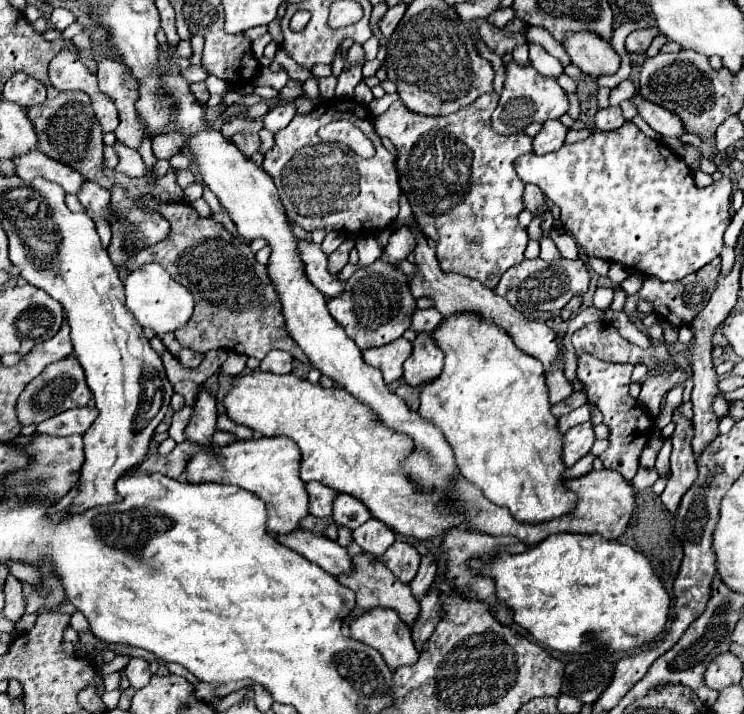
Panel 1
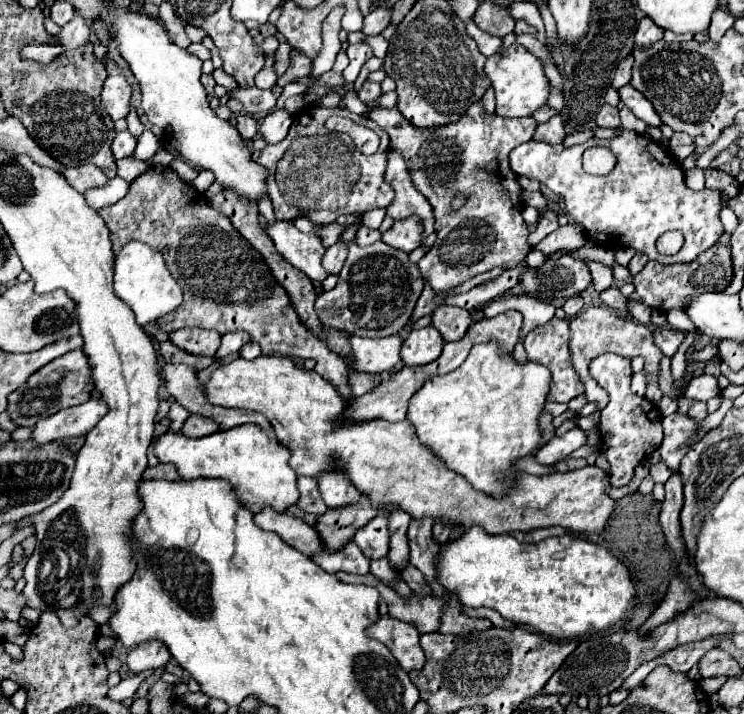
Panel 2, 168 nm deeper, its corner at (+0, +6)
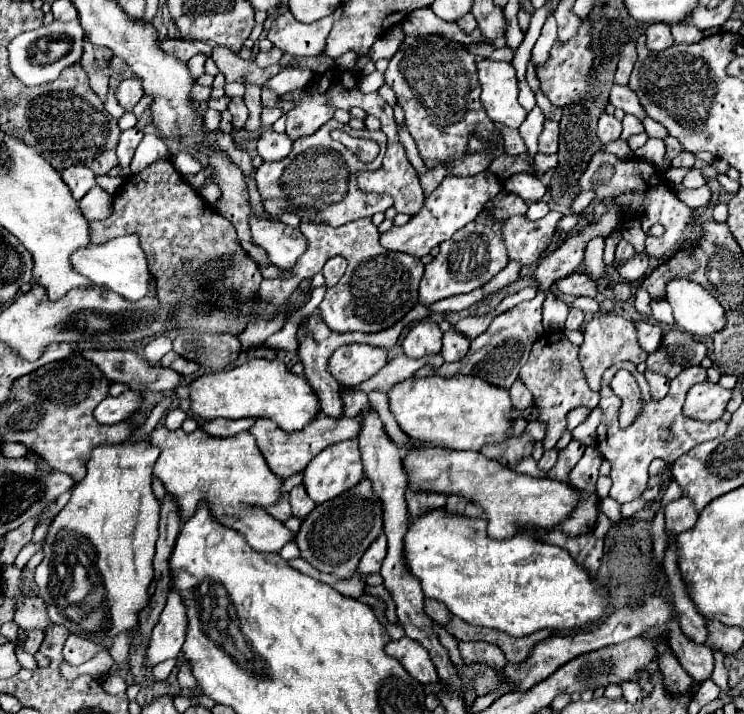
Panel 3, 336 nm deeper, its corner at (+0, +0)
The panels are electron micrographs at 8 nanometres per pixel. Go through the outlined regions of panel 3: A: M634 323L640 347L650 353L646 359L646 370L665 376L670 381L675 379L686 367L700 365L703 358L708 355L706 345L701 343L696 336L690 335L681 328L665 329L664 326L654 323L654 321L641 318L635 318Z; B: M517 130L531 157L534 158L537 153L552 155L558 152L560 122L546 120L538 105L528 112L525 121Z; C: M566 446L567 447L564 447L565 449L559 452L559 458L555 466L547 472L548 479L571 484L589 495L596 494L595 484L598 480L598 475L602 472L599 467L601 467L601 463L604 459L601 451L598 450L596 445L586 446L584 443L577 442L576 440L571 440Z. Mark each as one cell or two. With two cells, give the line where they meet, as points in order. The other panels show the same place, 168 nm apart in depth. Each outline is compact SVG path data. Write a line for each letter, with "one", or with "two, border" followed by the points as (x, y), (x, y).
A: two, border (665, 329), (660, 346), (650, 353)
B: two, border (546, 120), (538, 135), (538, 152)
C: two, border (586, 446), (580, 459), (567, 473), (568, 482)

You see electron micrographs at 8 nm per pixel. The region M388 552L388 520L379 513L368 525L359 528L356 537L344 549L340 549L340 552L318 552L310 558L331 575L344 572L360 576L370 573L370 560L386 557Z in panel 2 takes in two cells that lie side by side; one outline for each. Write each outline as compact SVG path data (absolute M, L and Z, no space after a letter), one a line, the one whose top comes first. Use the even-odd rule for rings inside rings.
M377 515L364 528L359 528L352 539L358 550L370 560L386 557L389 552L388 520L385 515Z
M349 542L344 549L340 549L340 552L318 552L310 556L310 558L321 569L331 575L340 572L357 576L370 573L370 559L365 558L362 551L355 546L355 542Z

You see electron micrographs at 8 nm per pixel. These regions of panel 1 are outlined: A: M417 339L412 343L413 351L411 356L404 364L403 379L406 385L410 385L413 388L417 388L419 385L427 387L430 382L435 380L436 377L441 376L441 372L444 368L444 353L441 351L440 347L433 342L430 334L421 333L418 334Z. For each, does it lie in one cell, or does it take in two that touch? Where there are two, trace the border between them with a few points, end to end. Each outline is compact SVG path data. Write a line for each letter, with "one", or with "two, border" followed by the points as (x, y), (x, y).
A: one

